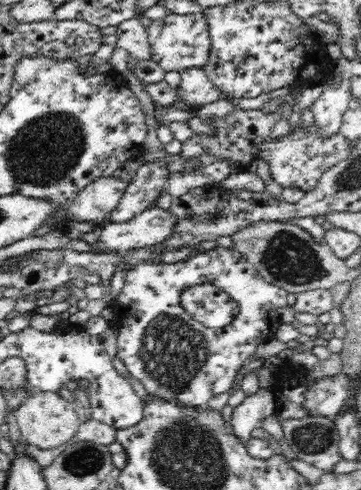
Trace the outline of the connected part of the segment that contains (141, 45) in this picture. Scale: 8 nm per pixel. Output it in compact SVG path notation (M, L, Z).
M132 18L120 22L116 26L116 46L123 48L137 60L150 59L150 45L147 39L147 30L140 18Z

